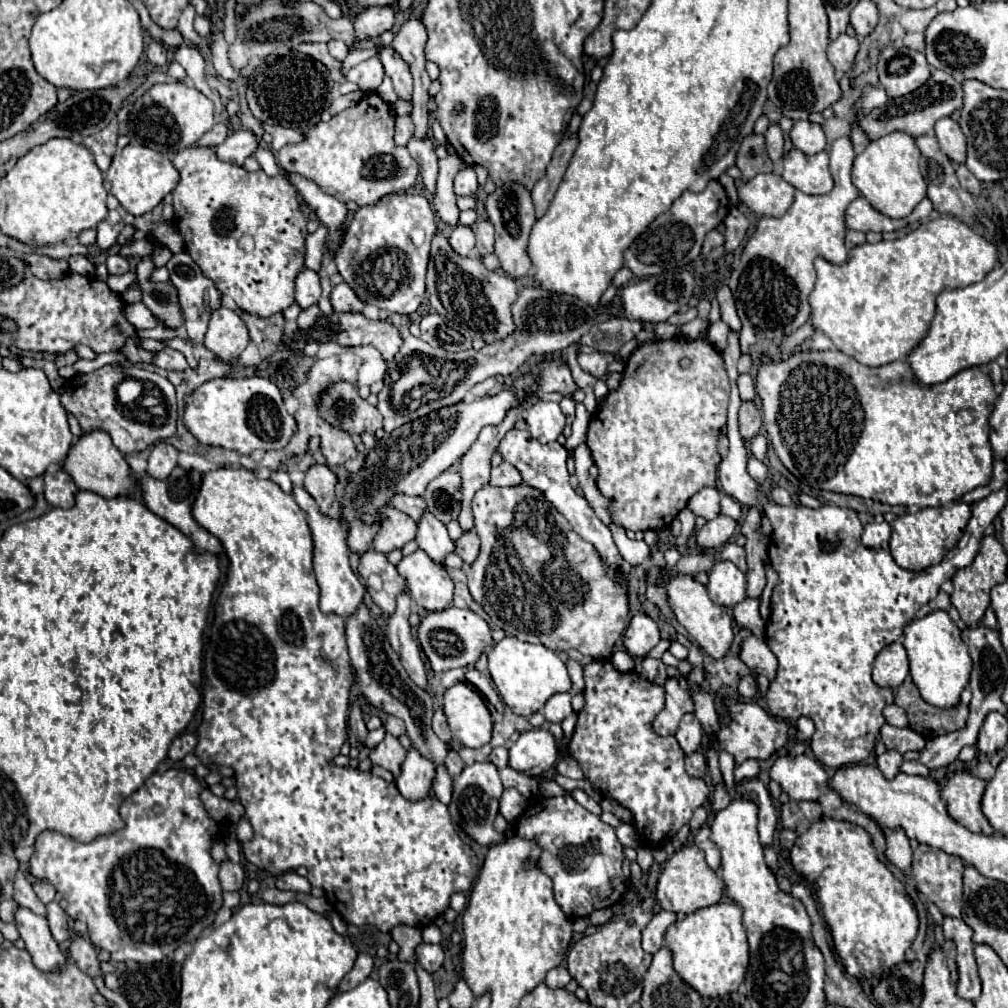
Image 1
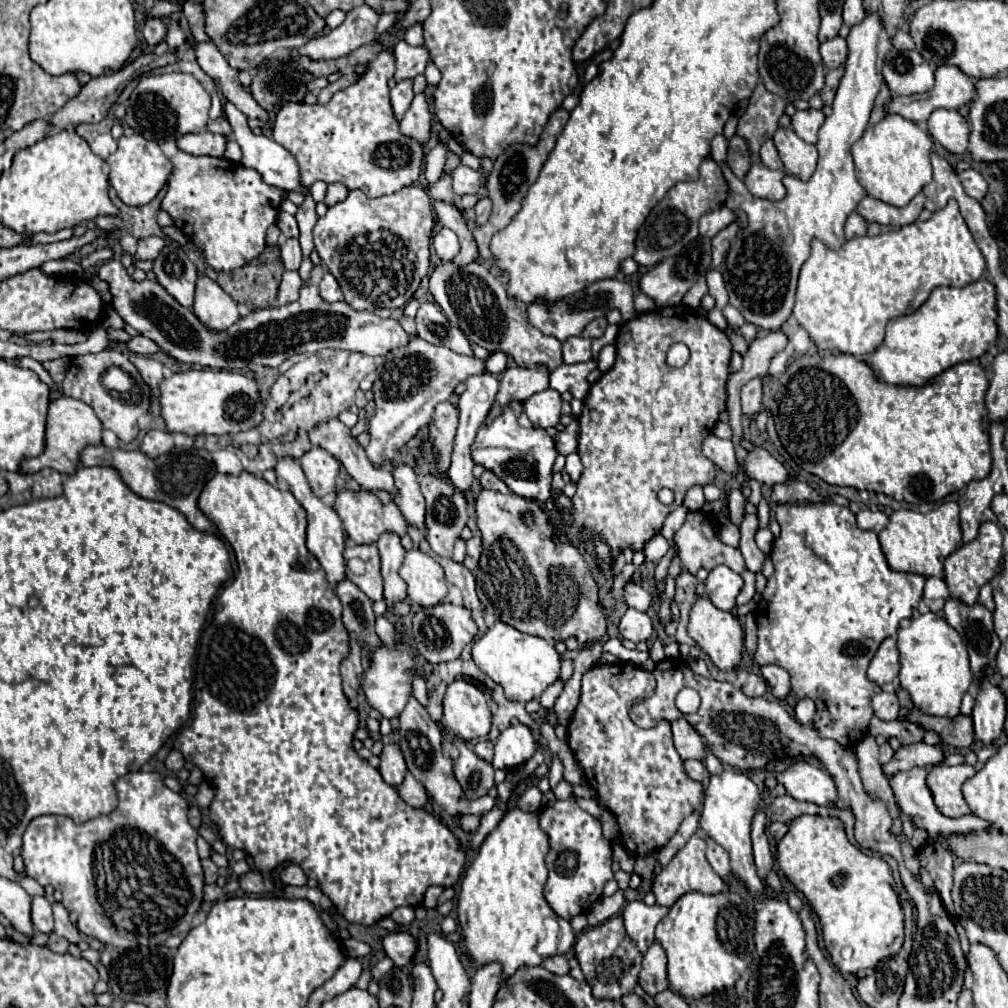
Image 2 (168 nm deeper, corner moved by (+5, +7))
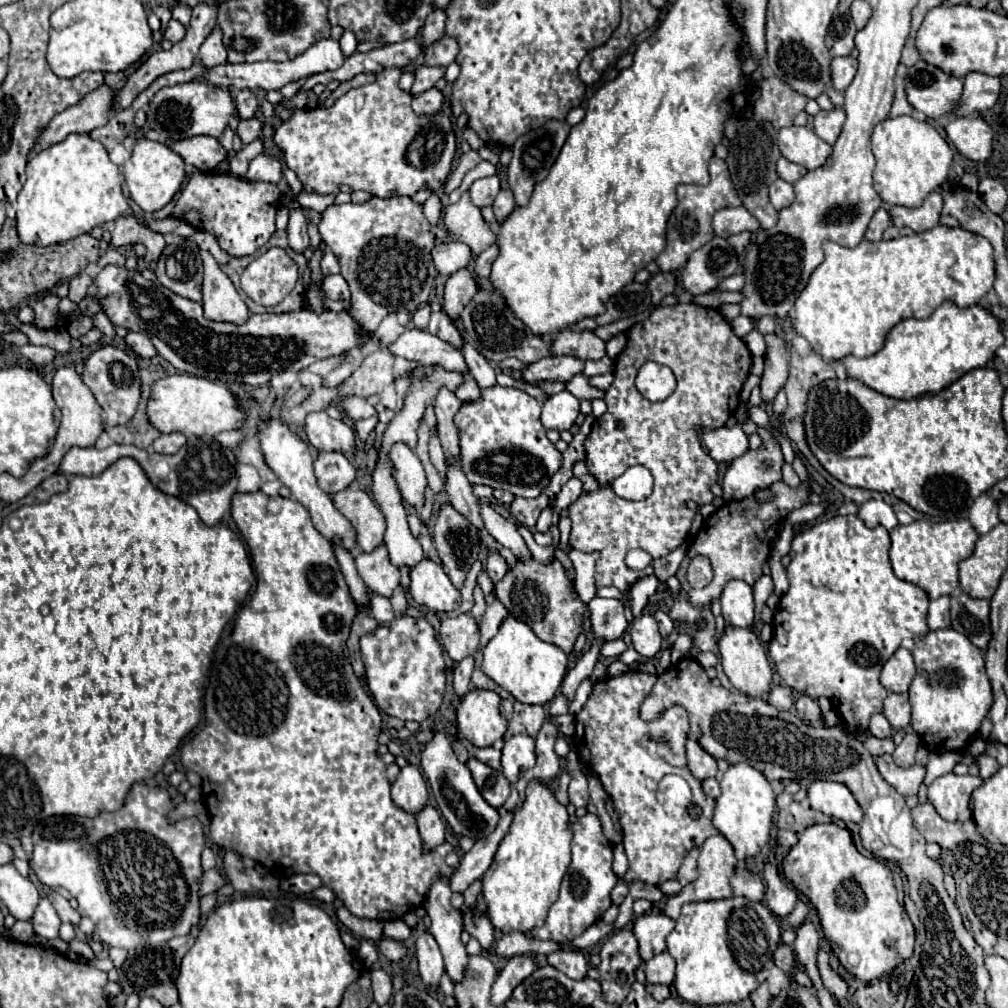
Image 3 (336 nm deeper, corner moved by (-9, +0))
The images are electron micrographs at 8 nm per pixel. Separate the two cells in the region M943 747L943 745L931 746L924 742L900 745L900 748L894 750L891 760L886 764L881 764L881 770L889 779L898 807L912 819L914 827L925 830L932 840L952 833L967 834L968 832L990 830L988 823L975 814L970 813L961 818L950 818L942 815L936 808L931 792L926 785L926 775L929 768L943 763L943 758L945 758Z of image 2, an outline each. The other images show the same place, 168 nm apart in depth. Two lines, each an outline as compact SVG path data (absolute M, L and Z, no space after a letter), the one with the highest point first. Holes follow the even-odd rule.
M924 742L900 745L900 748L894 750L891 760L886 764L881 764L881 770L889 779L898 772L911 770L915 767L929 769L936 764L943 763L943 758L945 758L943 747L943 745L931 746Z
M915 767L911 770L898 772L889 778L898 807L912 819L914 827L925 830L932 840L952 833L967 834L968 832L990 830L988 823L978 818L975 814L965 814L961 818L950 818L942 815L936 808L931 792L926 785L928 771L929 769L923 767Z

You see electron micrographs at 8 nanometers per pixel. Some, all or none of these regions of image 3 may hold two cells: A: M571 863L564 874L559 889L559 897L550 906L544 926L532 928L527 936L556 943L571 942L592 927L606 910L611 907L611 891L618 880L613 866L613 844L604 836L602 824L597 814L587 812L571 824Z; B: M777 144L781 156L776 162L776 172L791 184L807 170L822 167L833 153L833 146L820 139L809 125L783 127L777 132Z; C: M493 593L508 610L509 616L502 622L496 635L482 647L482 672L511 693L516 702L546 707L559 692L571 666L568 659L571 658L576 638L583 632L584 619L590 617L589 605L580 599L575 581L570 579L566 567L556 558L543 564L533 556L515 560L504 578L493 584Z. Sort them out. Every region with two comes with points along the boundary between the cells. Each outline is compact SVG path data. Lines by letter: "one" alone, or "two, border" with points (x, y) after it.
A: one
B: two, border (781, 156), (783, 155), (807, 169)
C: two, border (509, 616), (511, 615), (523, 622), (539, 638), (559, 646), (569, 655)

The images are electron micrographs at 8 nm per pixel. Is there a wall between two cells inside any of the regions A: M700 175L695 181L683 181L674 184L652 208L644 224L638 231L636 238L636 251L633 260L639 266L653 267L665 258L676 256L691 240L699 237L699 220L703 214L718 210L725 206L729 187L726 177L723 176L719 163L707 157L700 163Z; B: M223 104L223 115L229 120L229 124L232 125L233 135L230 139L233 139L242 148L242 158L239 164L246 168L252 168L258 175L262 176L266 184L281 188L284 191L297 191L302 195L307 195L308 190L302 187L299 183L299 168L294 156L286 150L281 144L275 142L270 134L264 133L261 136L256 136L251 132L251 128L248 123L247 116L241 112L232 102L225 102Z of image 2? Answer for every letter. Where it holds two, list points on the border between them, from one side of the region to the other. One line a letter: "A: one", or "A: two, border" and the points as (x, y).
A: one
B: one

